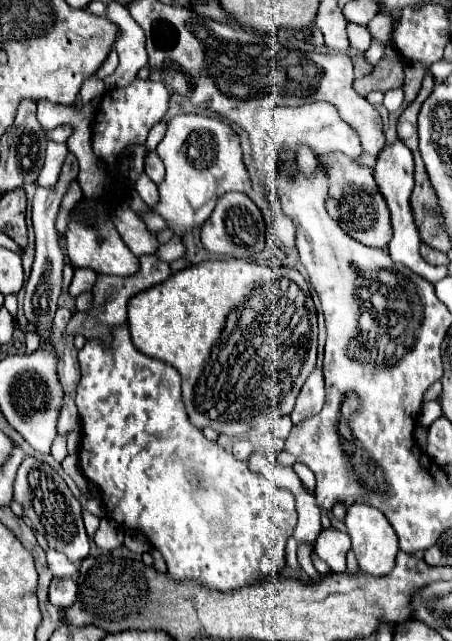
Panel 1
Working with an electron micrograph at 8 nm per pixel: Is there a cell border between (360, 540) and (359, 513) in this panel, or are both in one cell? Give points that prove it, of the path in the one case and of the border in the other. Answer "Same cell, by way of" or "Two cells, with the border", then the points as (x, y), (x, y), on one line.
Same cell, by way of (354, 518)

